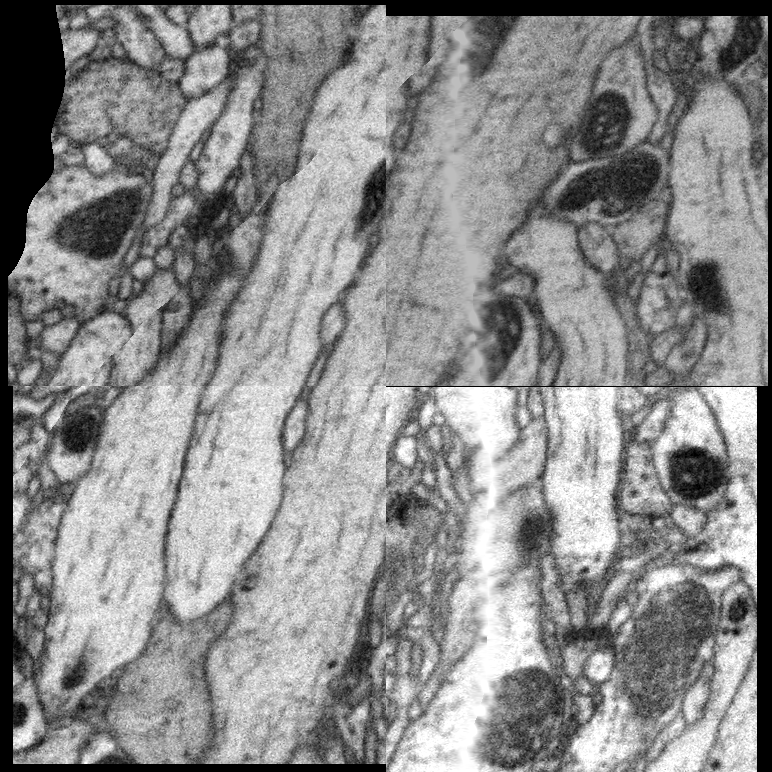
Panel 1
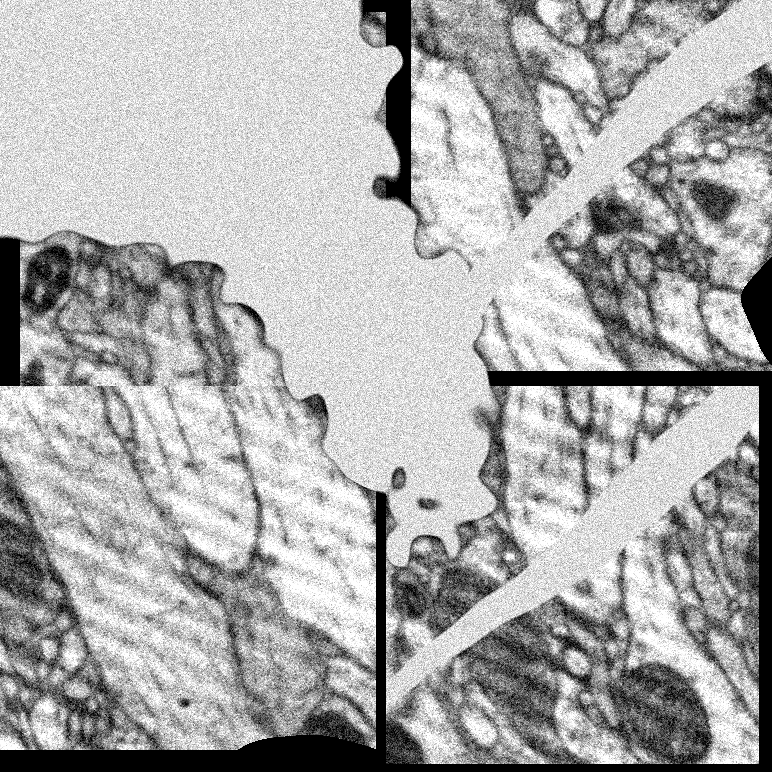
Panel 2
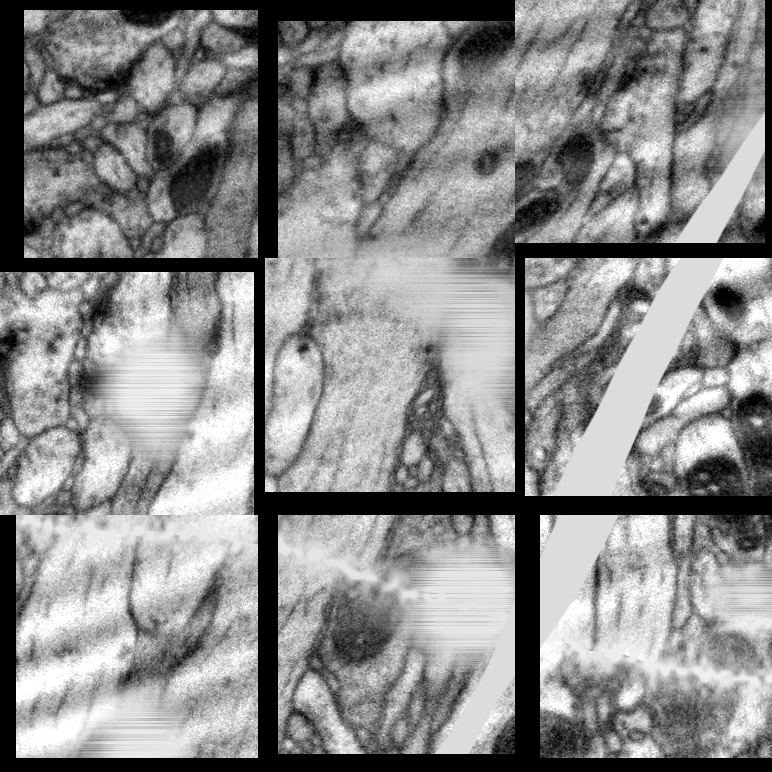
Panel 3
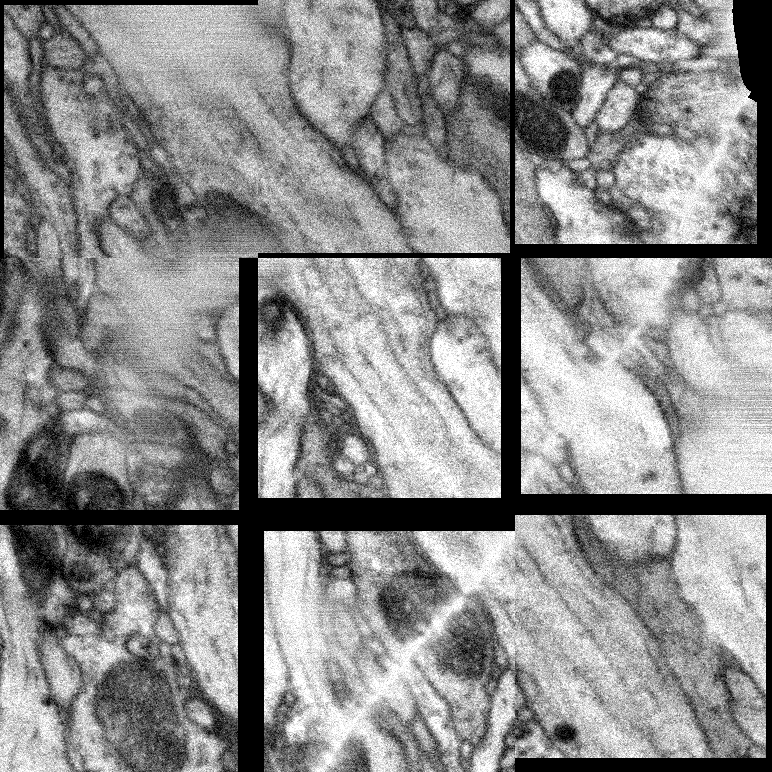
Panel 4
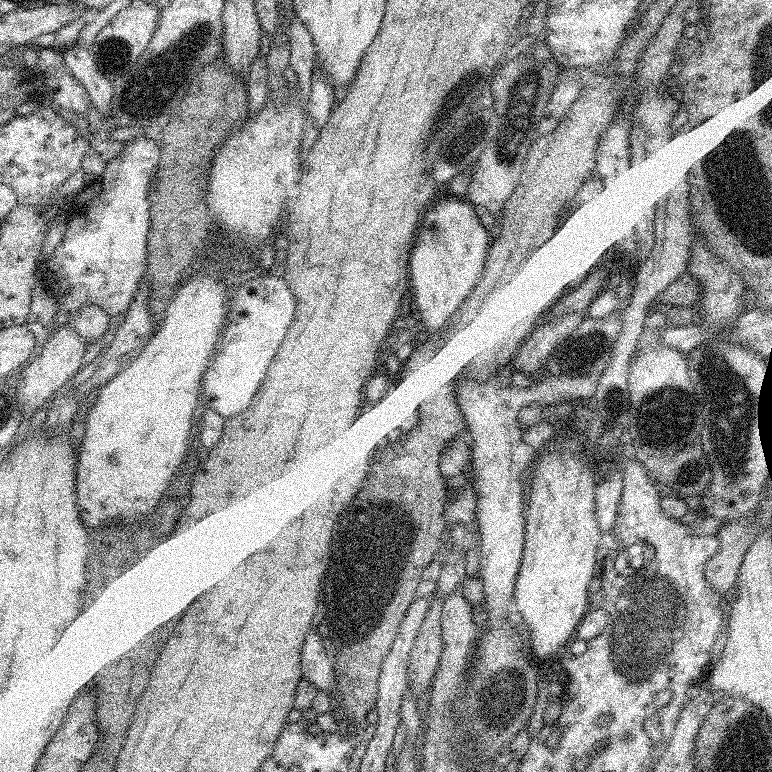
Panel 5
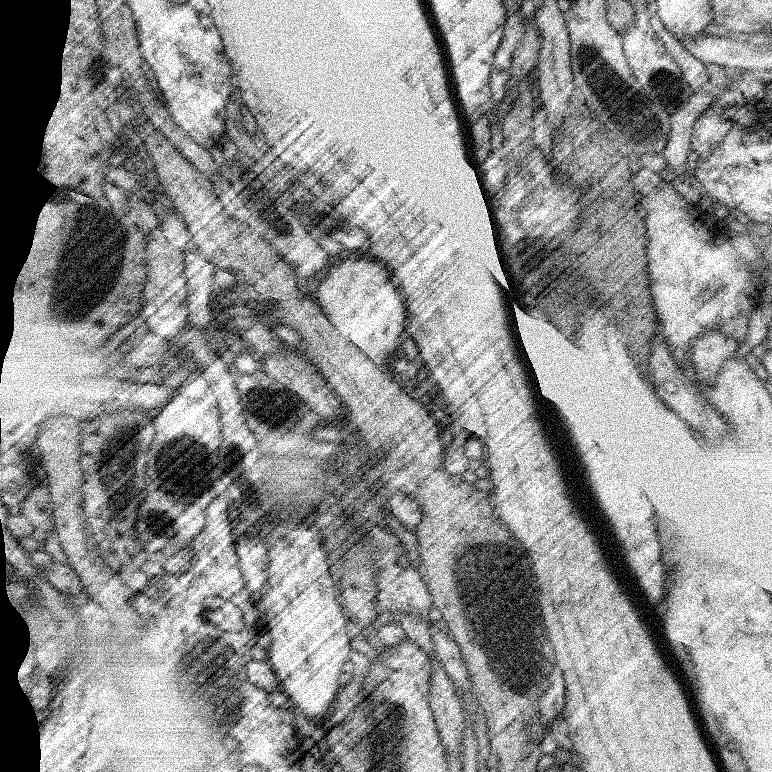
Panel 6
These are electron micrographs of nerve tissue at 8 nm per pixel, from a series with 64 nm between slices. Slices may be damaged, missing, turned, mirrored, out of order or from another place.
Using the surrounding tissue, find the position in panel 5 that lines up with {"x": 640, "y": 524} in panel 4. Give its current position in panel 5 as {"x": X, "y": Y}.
{"x": 113, "y": 498}

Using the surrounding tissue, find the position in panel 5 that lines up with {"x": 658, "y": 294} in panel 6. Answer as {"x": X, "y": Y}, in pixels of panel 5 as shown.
{"x": 140, "y": 274}

